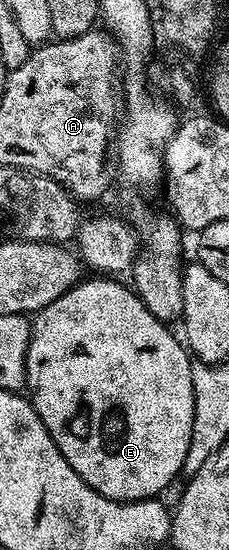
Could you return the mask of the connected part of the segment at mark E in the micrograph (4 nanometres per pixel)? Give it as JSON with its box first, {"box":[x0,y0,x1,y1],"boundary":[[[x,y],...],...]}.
{"box":[25,275,195,501],"boundary":[[[93,275],[93,278],[82,279],[76,285],[70,287],[63,295],[59,295],[57,299],[52,301],[47,307],[43,307],[40,313],[32,318],[31,328],[29,331],[29,346],[27,347],[27,355],[25,356],[25,385],[27,386],[27,396],[33,403],[33,409],[39,415],[39,419],[43,419],[43,423],[47,427],[47,431],[51,435],[51,439],[55,439],[55,443],[59,447],[59,451],[63,455],[63,459],[67,459],[70,467],[76,471],[87,484],[99,491],[99,495],[103,495],[112,501],[147,501],[156,498],[157,493],[161,493],[173,480],[177,477],[177,472],[180,474],[185,468],[185,460],[187,459],[187,447],[191,447],[191,427],[195,419],[195,391],[193,390],[193,366],[194,362],[191,360],[190,354],[187,352],[186,346],[172,333],[170,326],[166,322],[155,319],[155,315],[151,315],[151,311],[147,311],[145,304],[139,300],[136,292],[128,284],[120,285],[120,280],[110,279],[105,275]]]}

